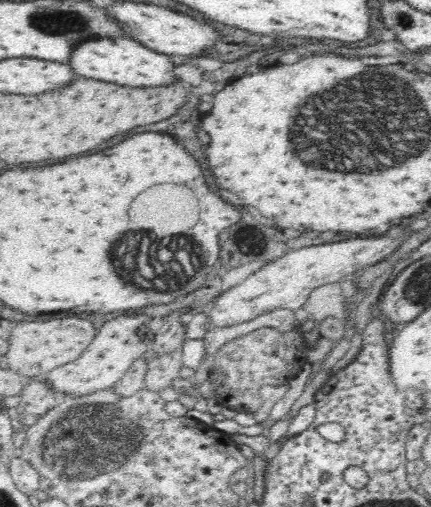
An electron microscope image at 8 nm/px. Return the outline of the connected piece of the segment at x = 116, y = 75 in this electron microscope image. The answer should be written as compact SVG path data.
M92 38L73 47L69 60L72 71L80 77L118 83L126 87L154 87L168 85L176 77L172 73L172 61L168 55L158 55L144 45L126 38Z

